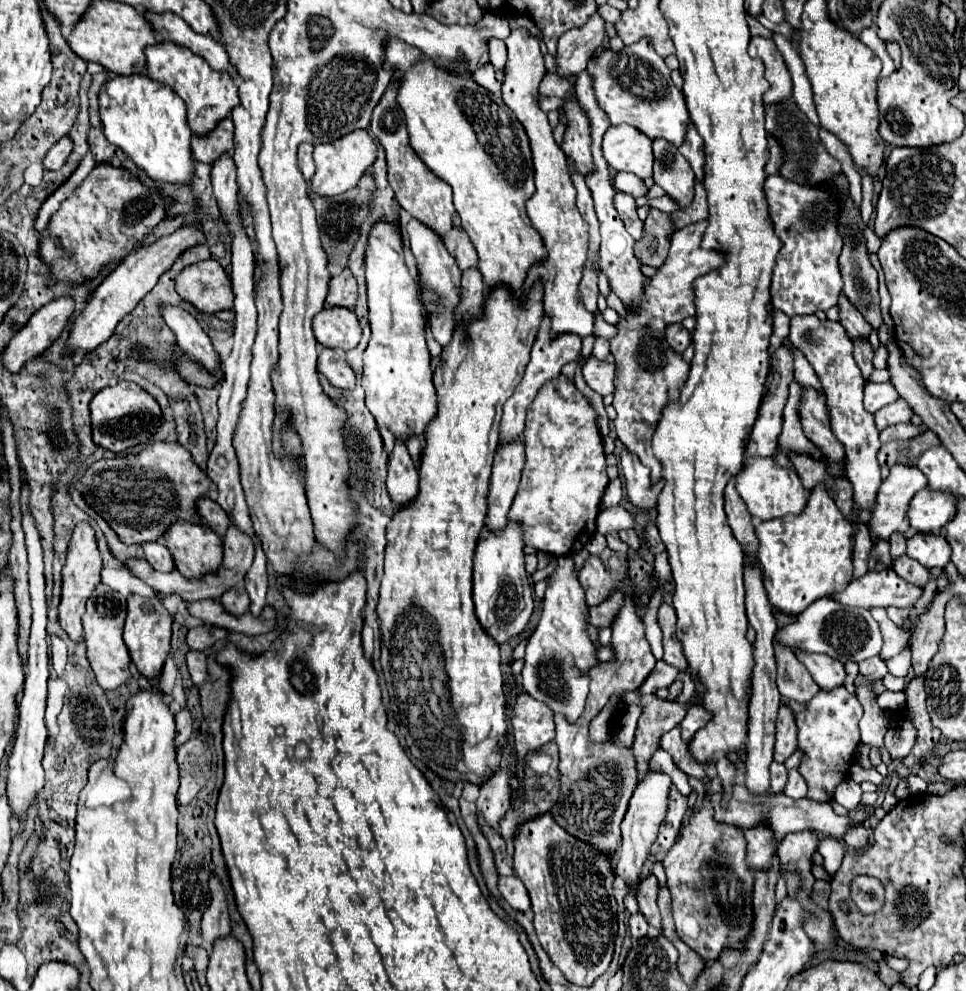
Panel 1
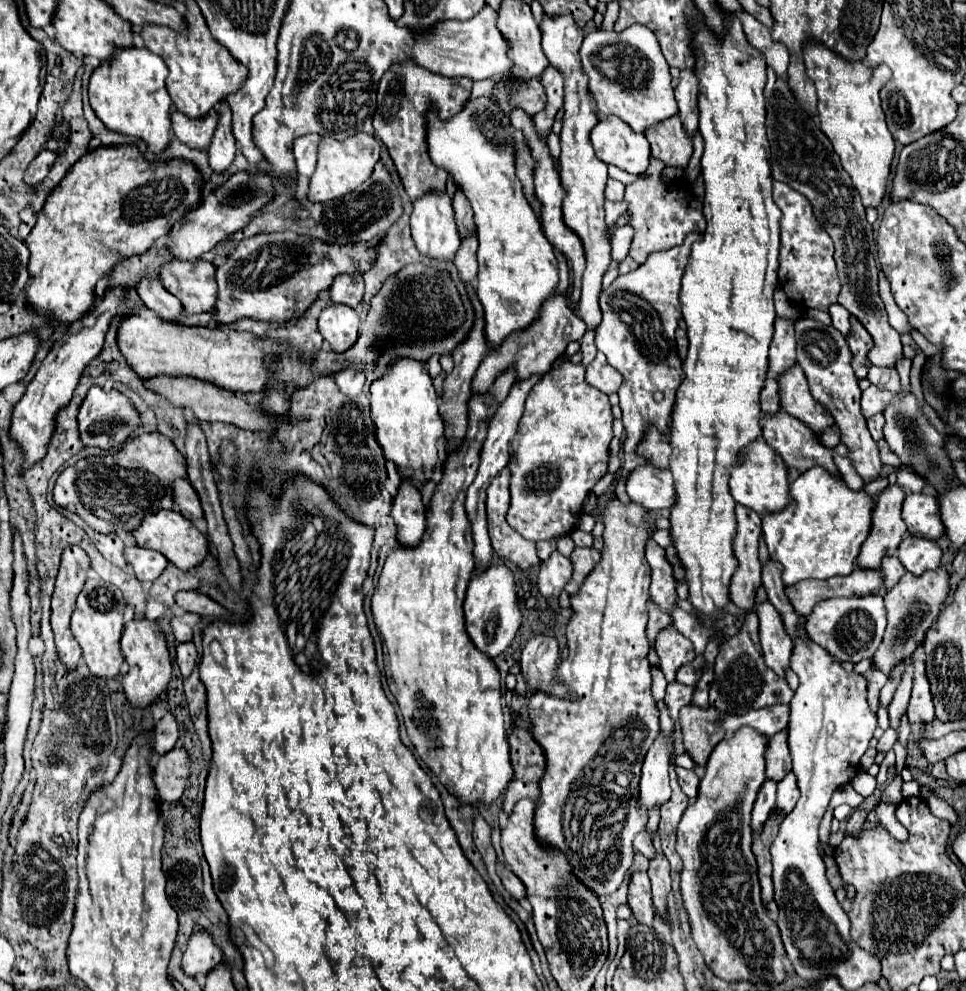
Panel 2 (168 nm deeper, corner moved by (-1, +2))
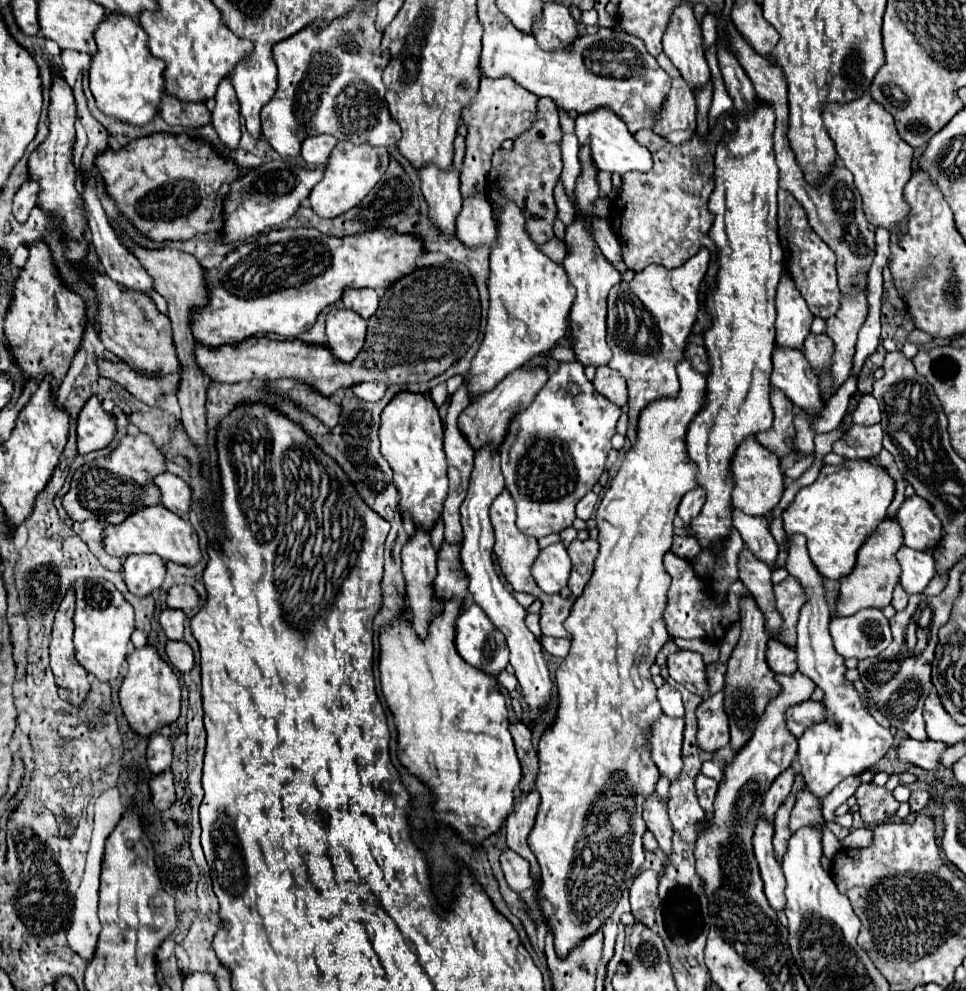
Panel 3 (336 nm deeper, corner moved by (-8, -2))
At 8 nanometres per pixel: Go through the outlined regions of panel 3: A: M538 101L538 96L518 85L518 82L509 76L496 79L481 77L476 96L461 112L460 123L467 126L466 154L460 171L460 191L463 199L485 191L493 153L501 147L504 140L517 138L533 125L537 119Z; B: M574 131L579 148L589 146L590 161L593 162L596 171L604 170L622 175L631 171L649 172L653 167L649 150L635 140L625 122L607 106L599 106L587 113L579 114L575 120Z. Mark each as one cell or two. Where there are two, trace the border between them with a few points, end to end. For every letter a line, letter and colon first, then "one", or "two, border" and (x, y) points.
A: one
B: one

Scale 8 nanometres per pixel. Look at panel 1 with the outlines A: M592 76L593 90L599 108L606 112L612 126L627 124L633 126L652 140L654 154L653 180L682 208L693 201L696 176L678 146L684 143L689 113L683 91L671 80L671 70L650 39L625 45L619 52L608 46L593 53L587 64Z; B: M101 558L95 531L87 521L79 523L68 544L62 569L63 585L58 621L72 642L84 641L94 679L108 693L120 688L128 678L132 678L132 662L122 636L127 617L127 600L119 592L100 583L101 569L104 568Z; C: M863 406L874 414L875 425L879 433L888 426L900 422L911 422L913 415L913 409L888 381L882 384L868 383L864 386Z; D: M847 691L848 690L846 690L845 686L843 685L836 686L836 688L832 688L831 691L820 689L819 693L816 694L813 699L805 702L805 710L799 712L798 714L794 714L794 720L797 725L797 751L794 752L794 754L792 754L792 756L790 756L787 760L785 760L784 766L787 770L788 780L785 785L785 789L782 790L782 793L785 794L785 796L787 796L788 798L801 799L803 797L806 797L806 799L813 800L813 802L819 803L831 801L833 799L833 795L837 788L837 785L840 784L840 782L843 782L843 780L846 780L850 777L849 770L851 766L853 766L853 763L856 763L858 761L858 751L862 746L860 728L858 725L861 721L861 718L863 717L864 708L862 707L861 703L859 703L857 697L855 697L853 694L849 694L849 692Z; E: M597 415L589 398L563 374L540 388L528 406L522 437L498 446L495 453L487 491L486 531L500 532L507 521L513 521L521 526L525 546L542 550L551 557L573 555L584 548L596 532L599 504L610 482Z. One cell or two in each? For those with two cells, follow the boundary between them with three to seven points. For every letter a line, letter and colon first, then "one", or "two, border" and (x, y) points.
A: two, border (652, 140), (663, 138), (677, 147)
B: two, border (100, 583), (92, 590), (85, 601), (85, 611), (81, 617), (82, 640)
C: two, border (899, 397), (886, 405), (874, 414)
D: two, border (797, 751), (801, 753), (797, 768), (806, 783), (806, 796)
E: two, border (522, 437), (524, 463), (515, 495), (507, 512), (508, 520)

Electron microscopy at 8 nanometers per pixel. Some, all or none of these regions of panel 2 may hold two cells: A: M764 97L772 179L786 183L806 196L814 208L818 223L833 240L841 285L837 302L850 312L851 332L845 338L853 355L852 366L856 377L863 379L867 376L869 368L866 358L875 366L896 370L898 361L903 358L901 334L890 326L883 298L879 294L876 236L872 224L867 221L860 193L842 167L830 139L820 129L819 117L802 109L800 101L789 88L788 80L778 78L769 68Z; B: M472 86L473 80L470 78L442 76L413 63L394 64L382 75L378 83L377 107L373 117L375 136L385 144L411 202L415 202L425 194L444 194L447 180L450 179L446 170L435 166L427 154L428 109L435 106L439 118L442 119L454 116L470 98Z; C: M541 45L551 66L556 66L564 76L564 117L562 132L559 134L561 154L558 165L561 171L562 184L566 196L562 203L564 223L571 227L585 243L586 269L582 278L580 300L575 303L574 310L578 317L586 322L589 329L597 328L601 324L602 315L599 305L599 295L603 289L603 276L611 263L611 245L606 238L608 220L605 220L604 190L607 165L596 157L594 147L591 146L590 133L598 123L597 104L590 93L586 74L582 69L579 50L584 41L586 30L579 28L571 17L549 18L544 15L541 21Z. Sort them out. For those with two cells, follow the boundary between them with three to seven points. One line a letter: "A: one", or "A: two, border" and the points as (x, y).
A: two, border (850, 315), (861, 324), (872, 338), (872, 347), (866, 355), (867, 357)
B: one
C: one

